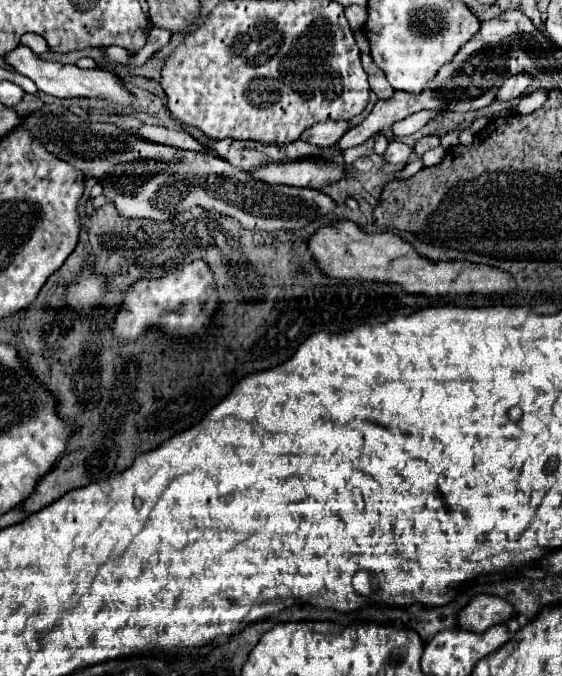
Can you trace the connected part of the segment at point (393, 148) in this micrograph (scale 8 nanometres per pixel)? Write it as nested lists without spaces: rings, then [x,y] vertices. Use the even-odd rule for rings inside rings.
[[[391,141],[383,157],[391,165],[405,165],[409,161],[411,153],[413,153],[411,145],[405,145],[405,143],[399,143],[399,141]]]

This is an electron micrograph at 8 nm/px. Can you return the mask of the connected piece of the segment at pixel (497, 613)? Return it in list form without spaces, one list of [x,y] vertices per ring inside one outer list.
[[[475,595],[459,613],[457,625],[467,631],[481,633],[497,623],[507,623],[515,615],[509,601],[493,595]]]

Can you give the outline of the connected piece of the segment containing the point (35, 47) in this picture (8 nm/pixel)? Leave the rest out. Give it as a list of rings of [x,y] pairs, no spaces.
[[[25,33],[25,35],[21,37],[19,45],[25,45],[25,47],[29,47],[29,49],[31,49],[35,55],[41,55],[41,53],[49,51],[49,49],[47,49],[47,43],[45,43],[45,39],[41,39],[41,35],[37,35],[37,33]]]

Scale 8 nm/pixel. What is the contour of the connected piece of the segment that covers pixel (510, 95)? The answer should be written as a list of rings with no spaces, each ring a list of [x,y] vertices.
[[[515,73],[515,75],[509,75],[501,85],[499,85],[499,91],[497,91],[497,101],[511,101],[511,99],[517,99],[521,97],[529,85],[531,85],[533,77],[529,73]]]

